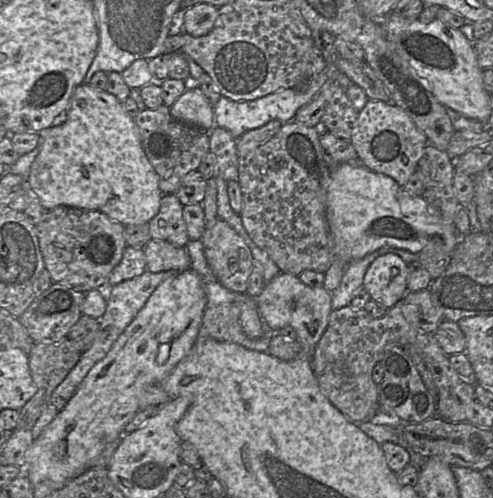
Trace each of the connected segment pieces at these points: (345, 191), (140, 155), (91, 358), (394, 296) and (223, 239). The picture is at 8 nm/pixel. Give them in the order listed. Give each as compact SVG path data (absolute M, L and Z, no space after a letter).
M340 163L330 171L326 217L332 240L333 262L324 273L323 287L332 292L345 268L382 247L394 247L418 254L433 238L441 237L448 255L462 236L454 224L444 222L428 210L422 196L411 196L393 178L374 172L361 163Z
M90 84L78 85L74 89L70 98L68 115L65 122L58 126L51 126L50 128L45 129L45 131L40 131L39 133L41 134L41 149L31 165L27 186L29 192L38 198L44 208L51 210L57 206L67 206L78 209L99 211L124 226L148 223L157 215L160 209L160 201L163 196L163 193L159 189L159 177L145 154L141 142L140 131L134 119L132 119L127 113L123 103L121 103L117 97L110 94L107 90L99 90L92 87Z
M146 270L138 277L123 281L111 286L110 288L106 288L105 298L107 300L107 308L104 315L99 320L99 330L97 335L90 348L82 353L76 366L54 390L54 395L60 396L68 401L74 395L79 385L82 383L94 365L105 358L113 344L132 322L137 313L144 307L148 298L160 285L160 283L178 273L180 272L175 270L168 270L158 273L153 273Z
M387 253L377 257L368 267L363 288L376 303L389 309L401 300L407 289L409 270L398 255Z
M217 218L201 237L209 267L227 289L246 293L254 258L243 238L224 220Z

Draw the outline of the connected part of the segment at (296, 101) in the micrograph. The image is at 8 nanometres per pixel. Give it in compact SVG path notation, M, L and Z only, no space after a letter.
M328 67L298 88L287 88L255 100L236 102L221 95L213 106L215 126L226 129L235 139L239 139L245 132L259 128L271 120L278 120L283 124L294 120L298 109L310 102L327 80Z

